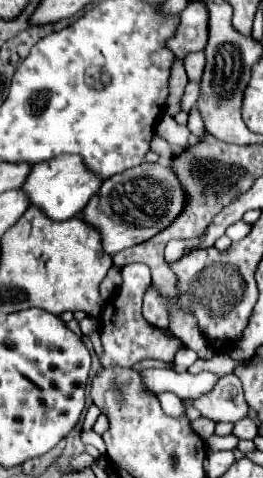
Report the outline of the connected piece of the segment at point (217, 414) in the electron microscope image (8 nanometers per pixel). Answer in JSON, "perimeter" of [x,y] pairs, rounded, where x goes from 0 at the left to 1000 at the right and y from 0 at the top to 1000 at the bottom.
{"perimeter":[[[894,785],[840,789],[810,818],[749,835],[696,835],[696,847],[734,847],[772,872],[795,872],[810,881],[901,885],[939,868],[939,843],[924,843],[924,814]]]}

